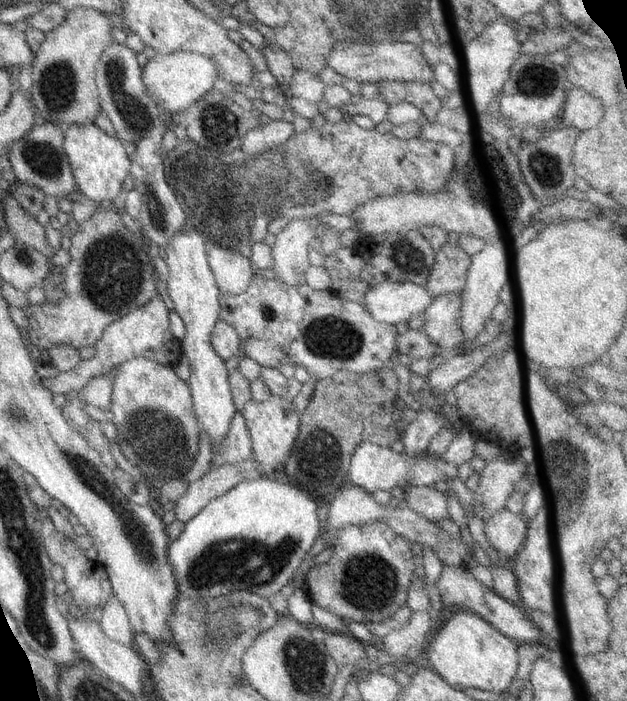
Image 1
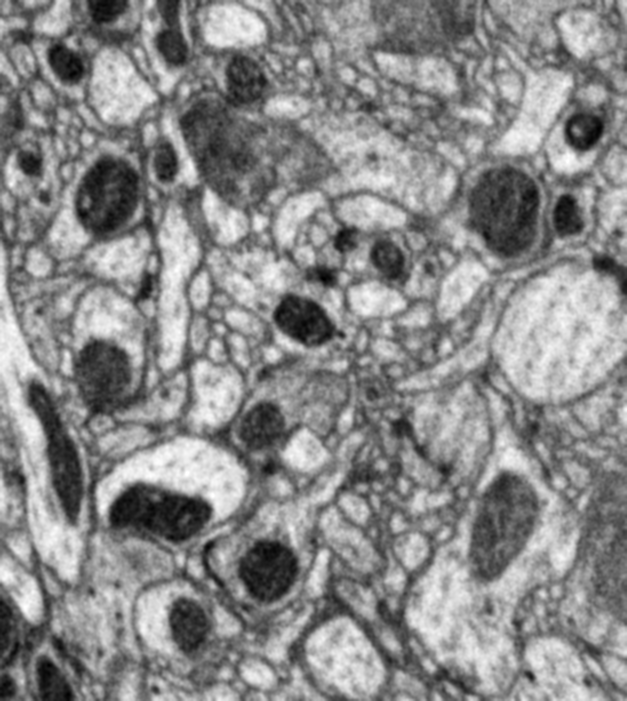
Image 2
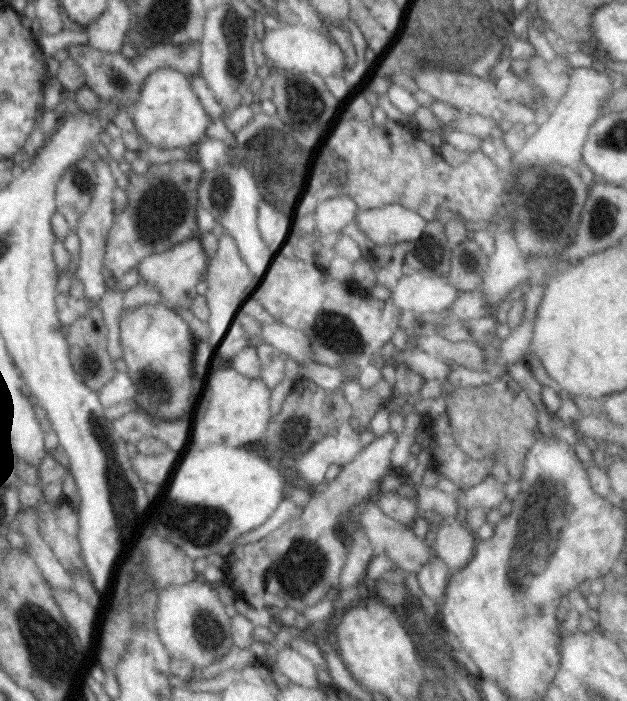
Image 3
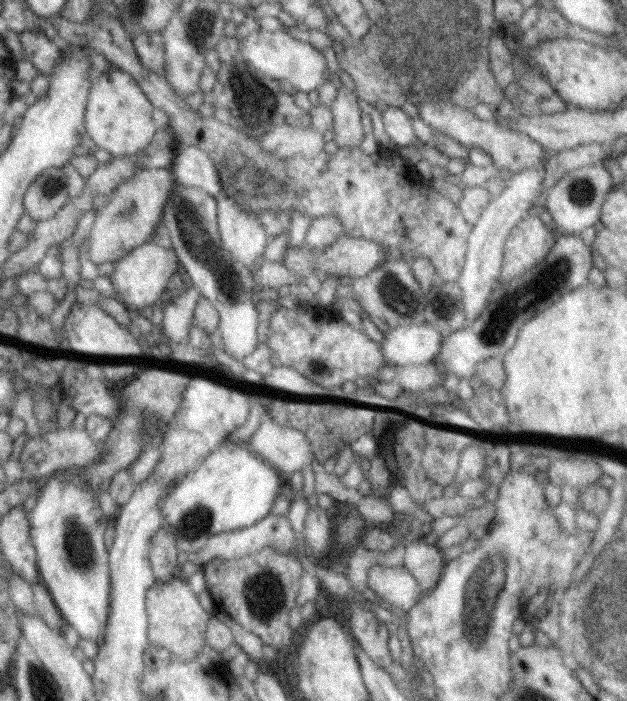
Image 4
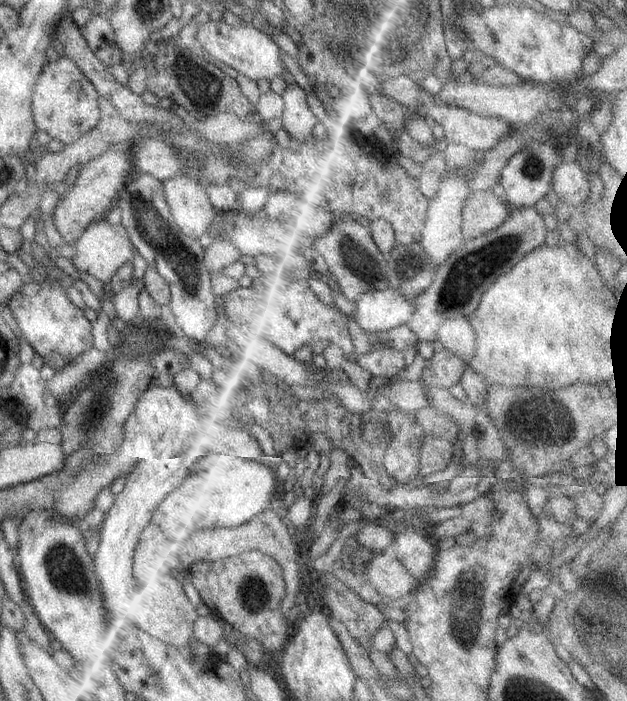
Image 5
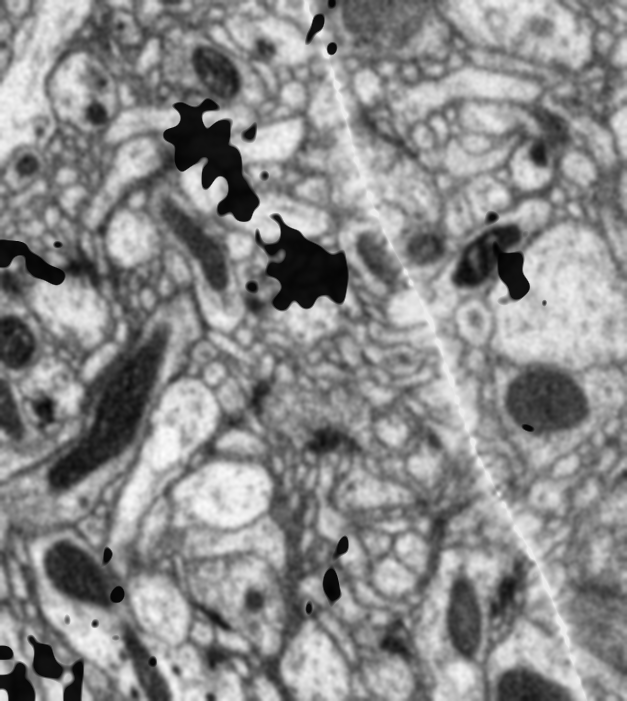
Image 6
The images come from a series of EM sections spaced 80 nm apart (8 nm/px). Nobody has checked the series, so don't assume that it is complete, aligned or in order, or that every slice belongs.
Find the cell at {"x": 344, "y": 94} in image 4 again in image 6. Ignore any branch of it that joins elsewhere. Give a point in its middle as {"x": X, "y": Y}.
{"x": 322, "y": 109}

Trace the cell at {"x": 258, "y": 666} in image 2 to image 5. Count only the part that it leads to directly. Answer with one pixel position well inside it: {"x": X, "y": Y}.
{"x": 268, "y": 693}

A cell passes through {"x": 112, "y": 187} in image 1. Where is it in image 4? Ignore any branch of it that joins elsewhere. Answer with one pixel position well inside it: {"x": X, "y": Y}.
{"x": 118, "y": 117}

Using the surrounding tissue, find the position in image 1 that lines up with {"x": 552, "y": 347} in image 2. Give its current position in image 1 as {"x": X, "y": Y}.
{"x": 561, "y": 305}

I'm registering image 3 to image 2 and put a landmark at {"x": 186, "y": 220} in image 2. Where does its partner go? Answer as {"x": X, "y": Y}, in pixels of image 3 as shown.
{"x": 235, "y": 240}

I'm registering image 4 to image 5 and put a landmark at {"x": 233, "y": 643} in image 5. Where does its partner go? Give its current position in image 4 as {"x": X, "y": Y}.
{"x": 246, "y": 649}

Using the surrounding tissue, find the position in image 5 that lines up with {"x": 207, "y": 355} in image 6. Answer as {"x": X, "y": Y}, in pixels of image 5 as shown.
{"x": 185, "y": 366}

